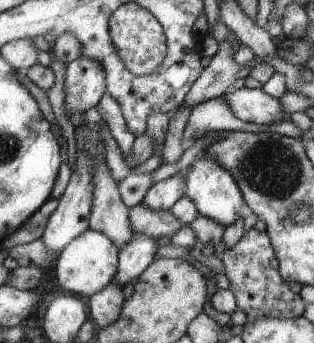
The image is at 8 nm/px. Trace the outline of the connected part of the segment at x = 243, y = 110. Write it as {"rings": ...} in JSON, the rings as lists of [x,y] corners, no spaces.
{"rings":[[[237,88],[222,95],[226,108],[243,123],[269,125],[287,119],[280,110],[278,99],[260,89]]]}

